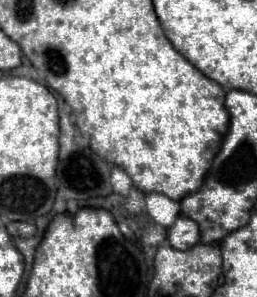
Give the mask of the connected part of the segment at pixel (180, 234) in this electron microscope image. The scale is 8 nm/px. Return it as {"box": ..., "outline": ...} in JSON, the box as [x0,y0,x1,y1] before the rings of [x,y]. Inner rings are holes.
{"box":[168,216,200,250],"outline":[[[178,216],[178,220],[168,230],[168,242],[176,250],[188,250],[200,242],[200,228],[188,216]]]}

